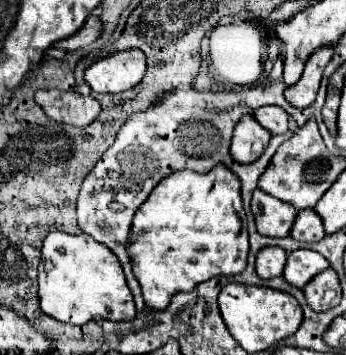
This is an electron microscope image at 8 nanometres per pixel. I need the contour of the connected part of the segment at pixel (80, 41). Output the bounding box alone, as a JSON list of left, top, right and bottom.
[54,16,104,52]

